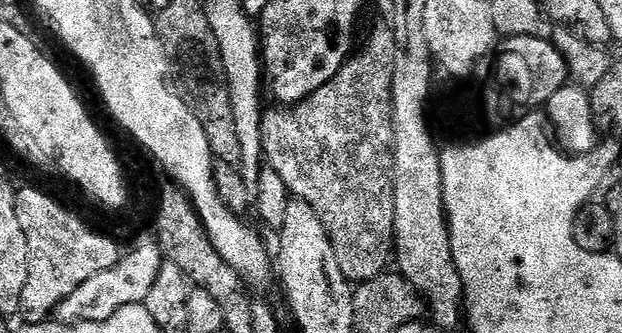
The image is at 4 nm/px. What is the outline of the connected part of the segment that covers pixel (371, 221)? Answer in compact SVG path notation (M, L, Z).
M391 28L376 29L360 54L349 56L336 77L294 105L269 108L262 119L263 160L282 175L293 198L310 203L322 219L334 247L342 275L353 283L369 281L385 272L394 257L394 123L392 122L392 80L396 40Z

